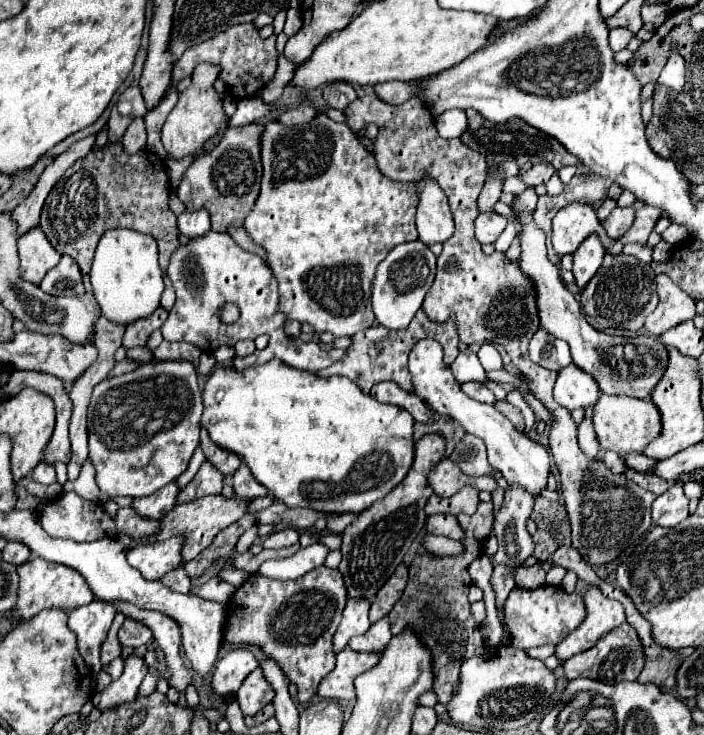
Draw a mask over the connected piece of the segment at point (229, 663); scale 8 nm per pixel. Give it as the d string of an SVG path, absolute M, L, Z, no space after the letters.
M246 646L234 648L222 660L216 662L214 672L212 672L212 688L220 696L230 696L240 688L244 678L256 666L258 666L258 660Z

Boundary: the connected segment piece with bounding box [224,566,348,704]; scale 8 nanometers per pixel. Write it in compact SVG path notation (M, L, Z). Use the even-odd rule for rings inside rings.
M320 566L316 570L310 570L298 580L272 580L264 576L252 574L234 594L228 610L224 640L230 644L256 644L262 652L266 652L270 658L274 658L290 682L298 686L298 702L308 704L312 696L316 696L318 684L322 678L334 670L334 648L332 648L332 636L340 624L340 614L344 610L348 594L344 592L344 578L338 570Z

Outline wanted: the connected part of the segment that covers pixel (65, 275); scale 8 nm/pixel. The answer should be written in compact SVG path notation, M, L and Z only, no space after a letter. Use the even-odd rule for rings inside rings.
M62 256L62 260L44 276L40 288L52 296L80 296L84 294L82 274L70 256Z

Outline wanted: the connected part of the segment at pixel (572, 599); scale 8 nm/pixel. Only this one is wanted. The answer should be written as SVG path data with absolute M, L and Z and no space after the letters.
M544 585L534 590L515 587L504 604L504 614L510 632L510 644L518 650L530 650L544 644L560 644L584 622L586 608L578 592L568 594L560 586Z

